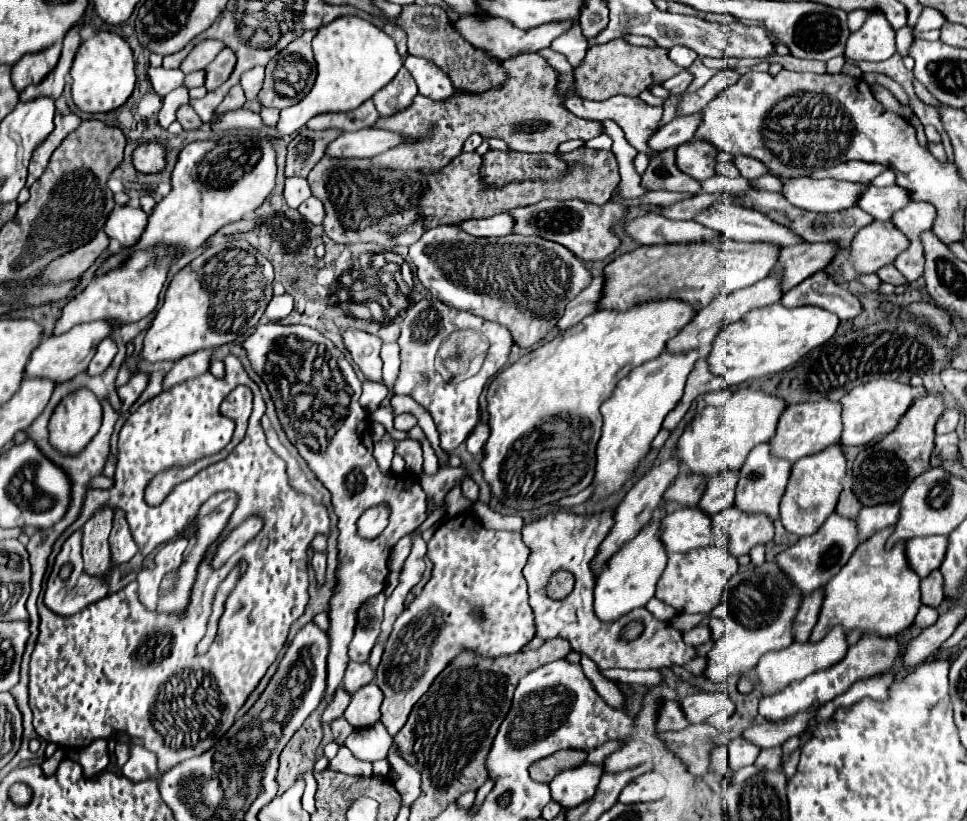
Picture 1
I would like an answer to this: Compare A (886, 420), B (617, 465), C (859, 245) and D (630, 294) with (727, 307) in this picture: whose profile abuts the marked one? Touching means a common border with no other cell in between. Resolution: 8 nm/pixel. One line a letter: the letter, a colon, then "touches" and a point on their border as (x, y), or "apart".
A: apart
B: touches (683, 352)
C: apart
D: touches (734, 291)

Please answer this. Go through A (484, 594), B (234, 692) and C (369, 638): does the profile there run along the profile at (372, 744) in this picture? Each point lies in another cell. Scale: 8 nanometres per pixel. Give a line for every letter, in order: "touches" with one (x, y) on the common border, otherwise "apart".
A: touches (386, 729)
B: apart
C: apart

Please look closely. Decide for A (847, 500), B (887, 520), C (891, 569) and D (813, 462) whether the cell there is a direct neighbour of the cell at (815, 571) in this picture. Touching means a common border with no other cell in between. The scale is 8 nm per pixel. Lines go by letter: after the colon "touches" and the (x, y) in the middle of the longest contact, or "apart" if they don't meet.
A: touches (844, 517)
B: touches (857, 531)
C: touches (842, 567)
D: touches (819, 527)

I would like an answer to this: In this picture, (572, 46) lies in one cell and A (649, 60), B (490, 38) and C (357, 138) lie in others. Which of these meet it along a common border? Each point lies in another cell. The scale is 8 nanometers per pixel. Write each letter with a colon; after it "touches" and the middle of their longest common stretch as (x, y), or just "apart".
A: touches (583, 58)
B: touches (563, 33)
C: apart

